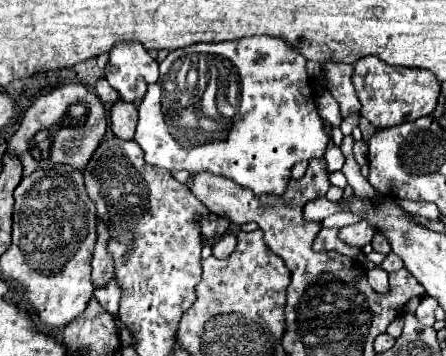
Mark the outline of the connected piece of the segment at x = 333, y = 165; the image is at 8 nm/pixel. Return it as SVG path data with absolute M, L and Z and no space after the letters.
M323 120L325 124L325 130L327 130L327 134L329 134L329 144L325 150L325 162L327 162L327 170L329 172L335 172L335 170L341 170L344 163L345 157L340 149L340 147L335 146L333 141L331 140L331 128L332 126L326 121Z

